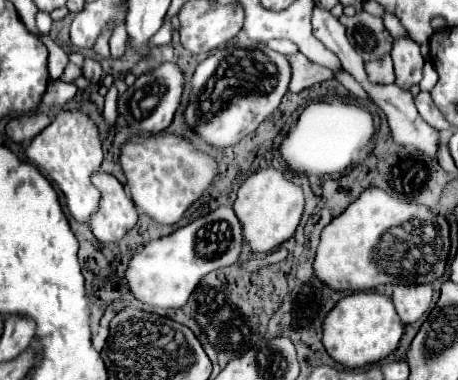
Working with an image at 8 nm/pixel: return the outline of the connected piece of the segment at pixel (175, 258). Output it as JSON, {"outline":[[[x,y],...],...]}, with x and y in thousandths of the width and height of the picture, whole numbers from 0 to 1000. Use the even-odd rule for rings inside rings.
{"outline":[[[478,545],[365,624],[325,634],[308,661],[299,661],[273,713],[282,766],[317,803],[391,813],[408,797],[439,729],[469,708],[522,692],[526,645],[531,608],[513,555],[504,545]]]}

